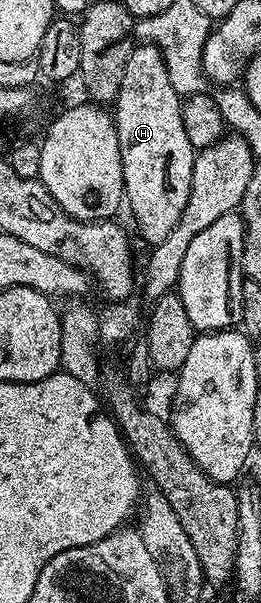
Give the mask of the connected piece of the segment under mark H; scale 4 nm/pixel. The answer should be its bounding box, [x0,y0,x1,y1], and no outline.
[113,43,195,245]

